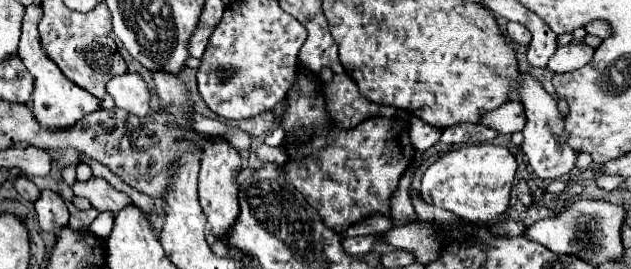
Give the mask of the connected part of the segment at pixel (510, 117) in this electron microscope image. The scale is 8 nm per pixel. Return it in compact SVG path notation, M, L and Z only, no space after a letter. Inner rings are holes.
M507 101L499 109L495 109L491 113L485 113L481 123L499 131L499 133L511 135L515 131L523 131L527 119L523 115L523 105L519 101Z

